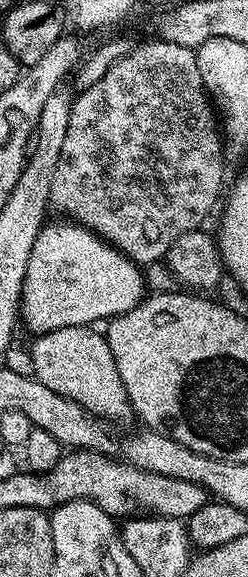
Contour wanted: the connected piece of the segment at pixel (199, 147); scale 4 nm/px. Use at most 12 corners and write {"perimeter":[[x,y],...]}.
{"perimeter":[[135,45],[74,99],[50,210],[161,263],[219,205],[196,53]]}

